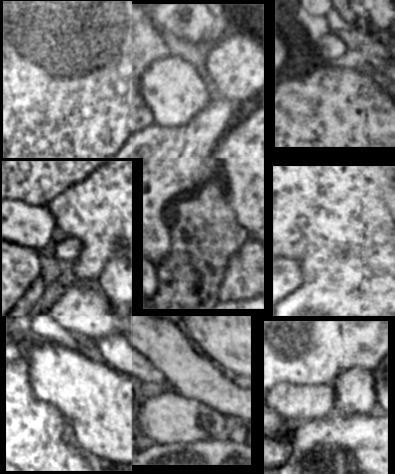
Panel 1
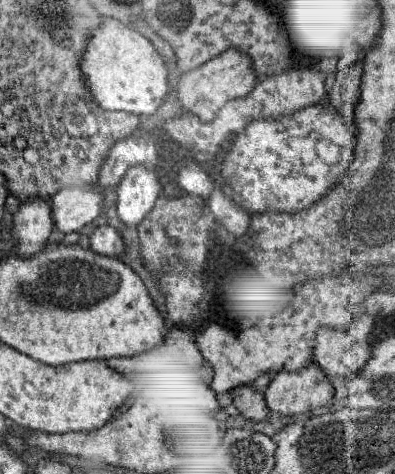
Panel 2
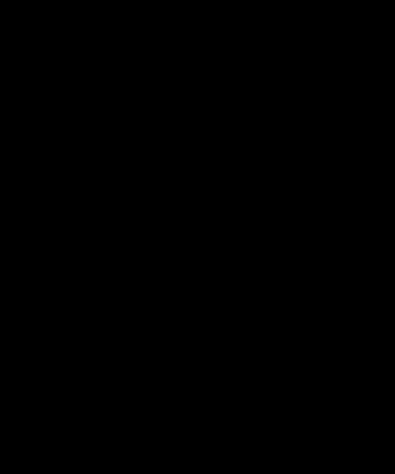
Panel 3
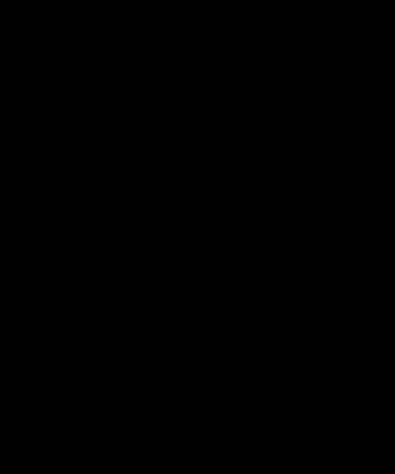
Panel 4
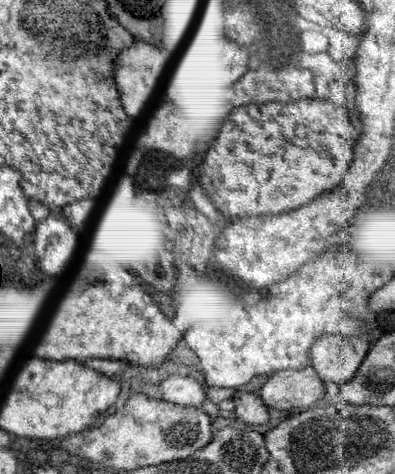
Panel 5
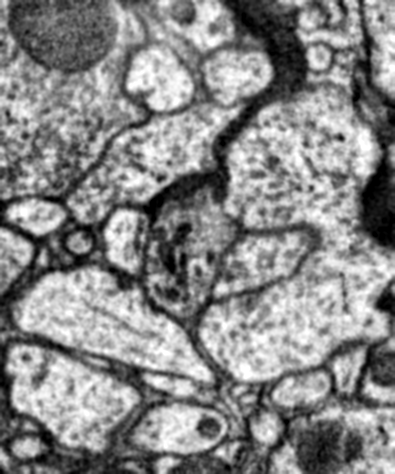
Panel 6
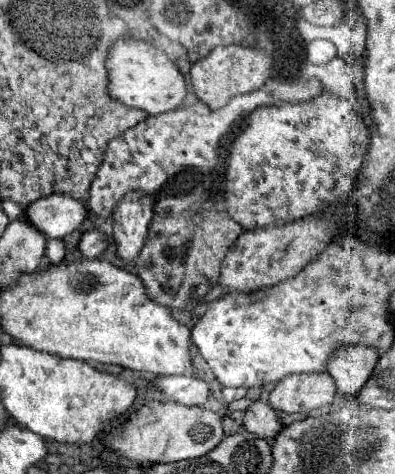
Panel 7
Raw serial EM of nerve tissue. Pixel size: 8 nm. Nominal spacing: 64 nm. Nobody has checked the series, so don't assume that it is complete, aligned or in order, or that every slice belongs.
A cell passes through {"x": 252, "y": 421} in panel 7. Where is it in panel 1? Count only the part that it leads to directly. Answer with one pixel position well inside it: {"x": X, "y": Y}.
{"x": 272, "y": 455}

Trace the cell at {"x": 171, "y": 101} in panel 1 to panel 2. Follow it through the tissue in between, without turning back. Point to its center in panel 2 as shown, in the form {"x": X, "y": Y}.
{"x": 127, "y": 75}

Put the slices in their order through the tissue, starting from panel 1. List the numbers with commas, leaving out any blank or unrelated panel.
1, 6, 7, 5, 2

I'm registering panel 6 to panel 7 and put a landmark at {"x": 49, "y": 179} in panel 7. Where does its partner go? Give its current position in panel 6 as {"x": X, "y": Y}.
{"x": 39, "y": 180}

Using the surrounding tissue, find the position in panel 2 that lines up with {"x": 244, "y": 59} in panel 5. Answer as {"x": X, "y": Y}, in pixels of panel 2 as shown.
{"x": 259, "y": 67}

